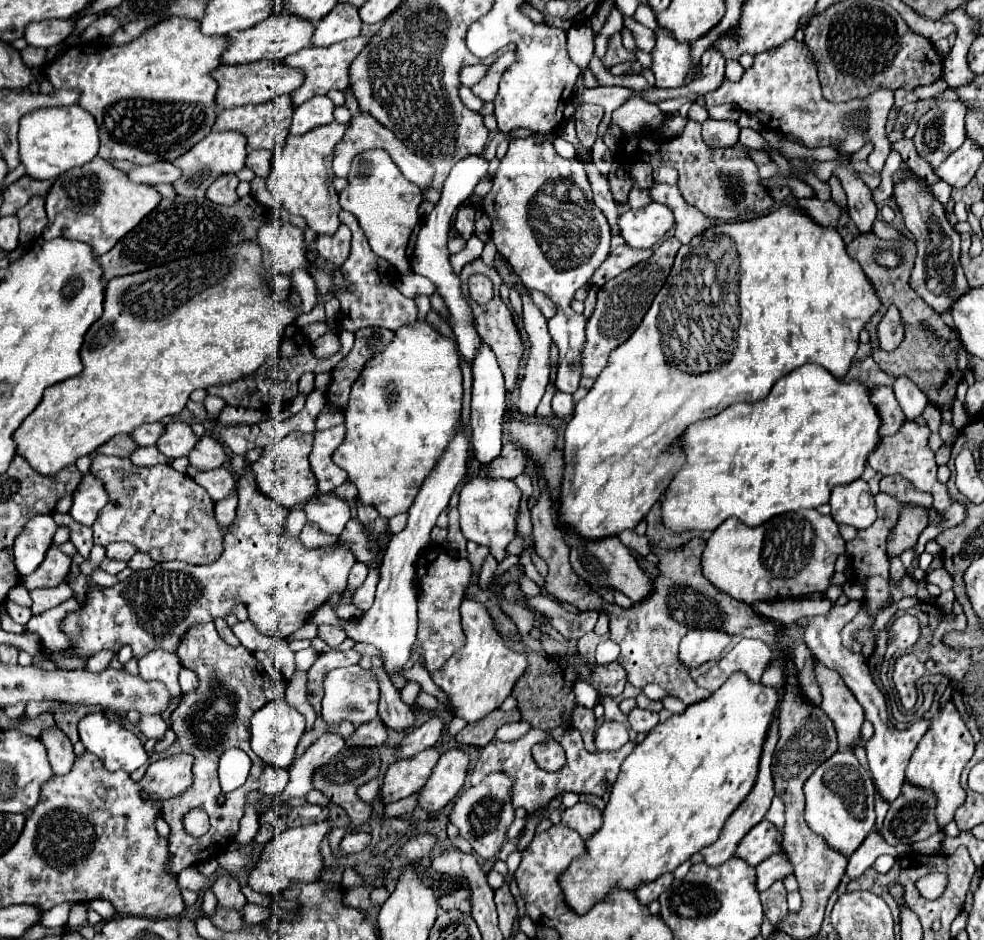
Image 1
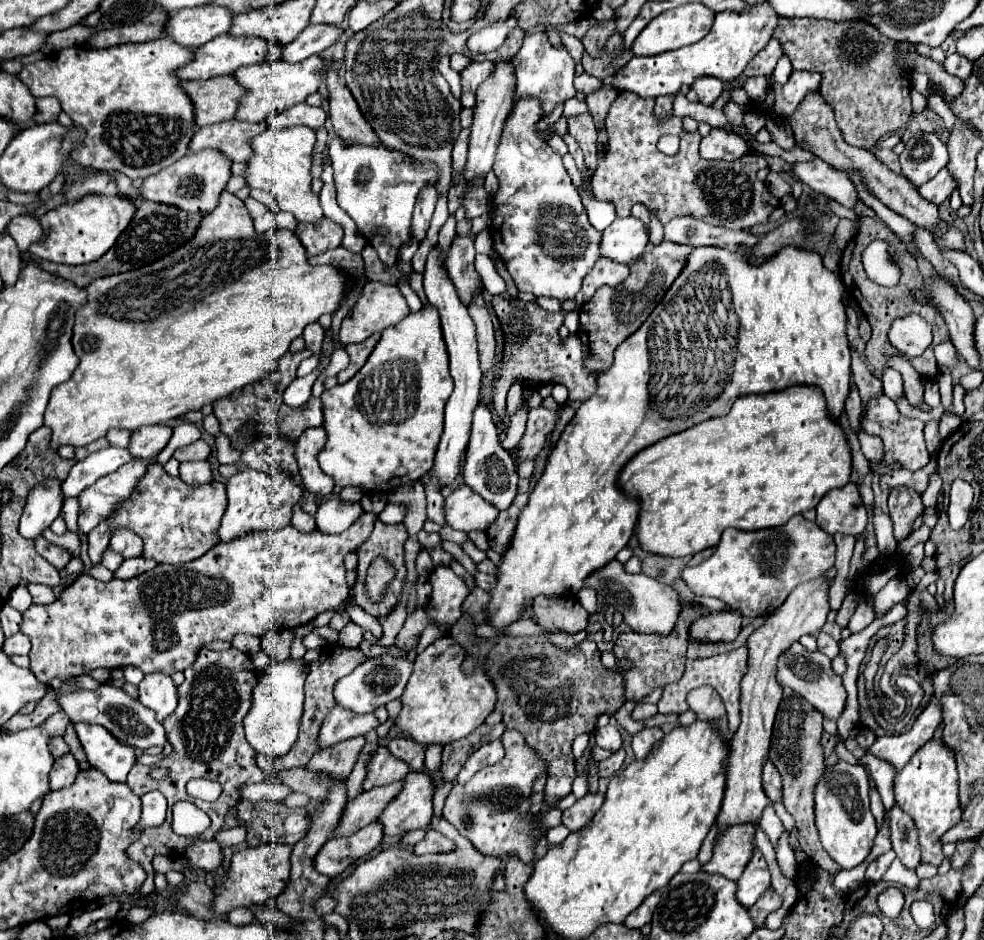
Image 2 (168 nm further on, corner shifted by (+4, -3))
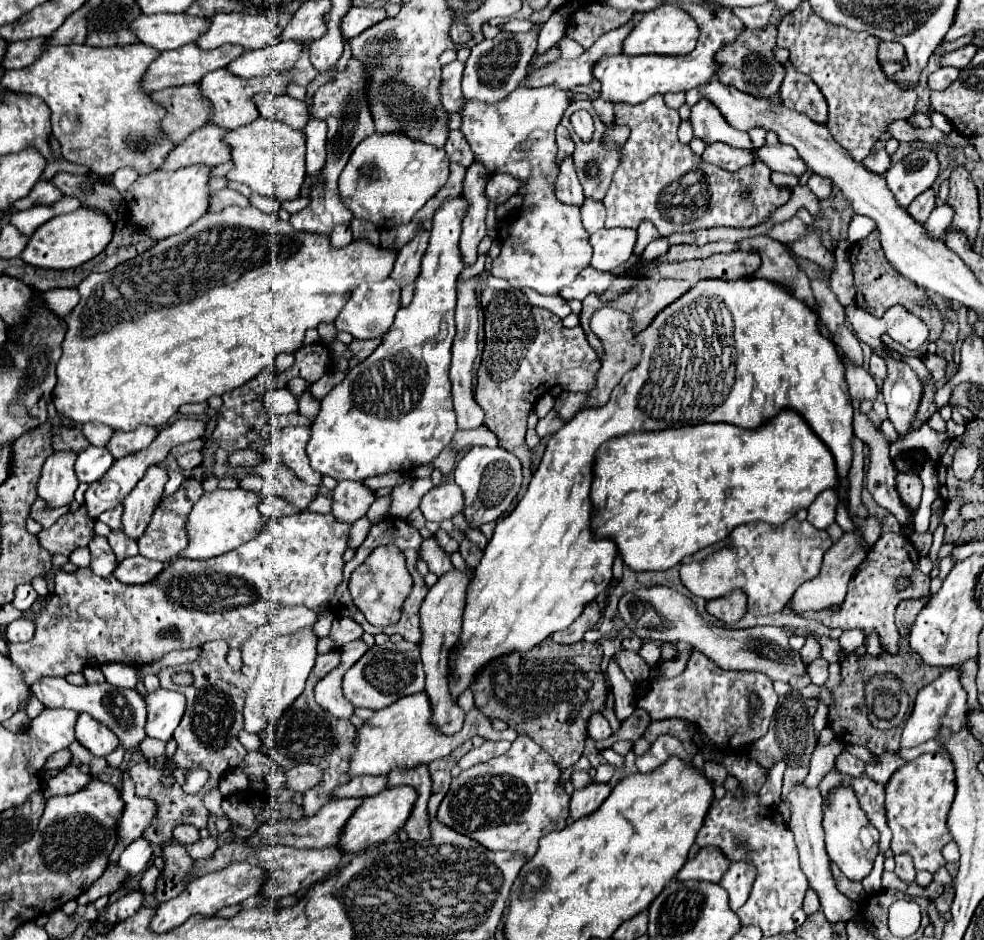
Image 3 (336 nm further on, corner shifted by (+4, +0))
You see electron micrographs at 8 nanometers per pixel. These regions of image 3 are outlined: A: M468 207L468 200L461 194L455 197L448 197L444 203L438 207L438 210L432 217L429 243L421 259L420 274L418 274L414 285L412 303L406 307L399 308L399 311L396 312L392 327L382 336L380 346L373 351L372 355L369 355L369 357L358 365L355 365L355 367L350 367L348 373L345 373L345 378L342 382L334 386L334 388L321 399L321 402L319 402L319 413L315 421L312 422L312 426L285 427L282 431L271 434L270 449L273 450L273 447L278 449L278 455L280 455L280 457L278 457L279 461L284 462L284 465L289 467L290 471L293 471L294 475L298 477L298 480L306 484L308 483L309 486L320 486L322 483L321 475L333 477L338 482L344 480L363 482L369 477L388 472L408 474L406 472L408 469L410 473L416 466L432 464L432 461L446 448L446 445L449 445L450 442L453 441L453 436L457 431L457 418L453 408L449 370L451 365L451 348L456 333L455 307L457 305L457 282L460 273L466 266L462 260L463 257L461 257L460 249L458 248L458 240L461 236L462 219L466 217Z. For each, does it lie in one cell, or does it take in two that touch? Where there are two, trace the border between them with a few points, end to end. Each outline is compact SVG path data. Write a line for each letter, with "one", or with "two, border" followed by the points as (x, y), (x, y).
A: two, border (311, 426), (309, 438), (305, 443), (305, 455), (309, 464), (321, 474)

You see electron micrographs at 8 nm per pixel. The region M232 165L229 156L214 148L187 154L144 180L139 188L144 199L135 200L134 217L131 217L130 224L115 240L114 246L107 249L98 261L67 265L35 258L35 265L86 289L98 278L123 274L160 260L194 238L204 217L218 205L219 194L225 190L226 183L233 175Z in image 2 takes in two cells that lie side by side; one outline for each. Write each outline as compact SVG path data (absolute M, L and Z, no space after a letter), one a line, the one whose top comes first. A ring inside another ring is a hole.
M205 150L189 153L174 164L162 168L161 172L149 176L139 190L145 200L172 205L185 212L210 213L218 205L219 194L225 190L232 174L233 161L219 150Z
M145 199L135 200L135 207L135 214L131 217L130 224L115 240L114 246L107 249L98 261L82 265L67 265L35 258L35 265L42 267L43 271L51 272L51 275L71 280L71 283L75 283L79 288L86 289L93 280L148 266L155 260L160 260L171 252L175 252L194 238L199 224L207 216L207 213L185 212L172 205L159 204Z

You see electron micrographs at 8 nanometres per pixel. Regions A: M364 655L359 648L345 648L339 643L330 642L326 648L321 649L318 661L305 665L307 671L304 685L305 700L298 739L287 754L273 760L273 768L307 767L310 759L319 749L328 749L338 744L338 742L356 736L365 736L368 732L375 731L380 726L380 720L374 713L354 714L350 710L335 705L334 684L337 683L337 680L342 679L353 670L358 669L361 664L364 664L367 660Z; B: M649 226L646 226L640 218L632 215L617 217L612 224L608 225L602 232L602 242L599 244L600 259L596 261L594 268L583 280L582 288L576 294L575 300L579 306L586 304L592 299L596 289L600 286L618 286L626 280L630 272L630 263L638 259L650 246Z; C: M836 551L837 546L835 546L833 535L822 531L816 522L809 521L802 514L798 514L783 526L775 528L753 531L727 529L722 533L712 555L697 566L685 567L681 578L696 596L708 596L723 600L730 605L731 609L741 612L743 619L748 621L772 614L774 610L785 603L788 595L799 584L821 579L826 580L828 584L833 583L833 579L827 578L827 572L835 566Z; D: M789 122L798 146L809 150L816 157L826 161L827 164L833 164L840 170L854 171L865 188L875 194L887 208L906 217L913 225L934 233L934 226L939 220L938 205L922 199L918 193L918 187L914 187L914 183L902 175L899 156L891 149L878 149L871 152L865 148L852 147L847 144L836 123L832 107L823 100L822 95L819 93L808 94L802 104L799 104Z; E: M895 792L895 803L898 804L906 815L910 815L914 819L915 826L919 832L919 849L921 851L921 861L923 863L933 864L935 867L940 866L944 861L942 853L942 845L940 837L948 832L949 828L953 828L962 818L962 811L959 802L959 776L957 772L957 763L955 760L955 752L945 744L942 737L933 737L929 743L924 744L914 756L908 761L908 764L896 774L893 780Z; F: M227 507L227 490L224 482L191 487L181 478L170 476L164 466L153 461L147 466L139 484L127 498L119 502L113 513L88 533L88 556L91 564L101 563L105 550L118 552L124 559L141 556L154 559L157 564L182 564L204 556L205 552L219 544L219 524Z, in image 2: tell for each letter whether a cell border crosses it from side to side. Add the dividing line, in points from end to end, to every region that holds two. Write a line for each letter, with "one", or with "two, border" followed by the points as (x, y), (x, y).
A: two, border (335, 705), (323, 719), (317, 733), (316, 745), (319, 748)
B: two, border (601, 257), (604, 256), (615, 262), (623, 262), (628, 265)
C: one
D: two, border (872, 153), (891, 171), (901, 175)
E: one
F: two, border (107, 549), (112, 533), (117, 528), (124, 527), (140, 538), (141, 554)

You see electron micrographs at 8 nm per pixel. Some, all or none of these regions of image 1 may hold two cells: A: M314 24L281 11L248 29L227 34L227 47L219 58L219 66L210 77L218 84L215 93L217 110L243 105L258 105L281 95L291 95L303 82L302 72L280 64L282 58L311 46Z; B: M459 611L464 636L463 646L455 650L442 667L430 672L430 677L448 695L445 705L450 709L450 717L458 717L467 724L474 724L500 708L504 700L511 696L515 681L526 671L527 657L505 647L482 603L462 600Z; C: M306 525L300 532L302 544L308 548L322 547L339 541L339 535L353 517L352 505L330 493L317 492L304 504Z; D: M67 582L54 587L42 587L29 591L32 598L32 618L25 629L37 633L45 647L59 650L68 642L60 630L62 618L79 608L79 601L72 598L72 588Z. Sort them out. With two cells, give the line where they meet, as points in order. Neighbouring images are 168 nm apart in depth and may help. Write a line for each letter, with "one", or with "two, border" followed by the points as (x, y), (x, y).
A: two, border (278, 62), (262, 59), (243, 64), (219, 64)
B: one
C: two, border (307, 522), (314, 523), (322, 531), (338, 538)
D: two, border (71, 598), (52, 607), (33, 615)

